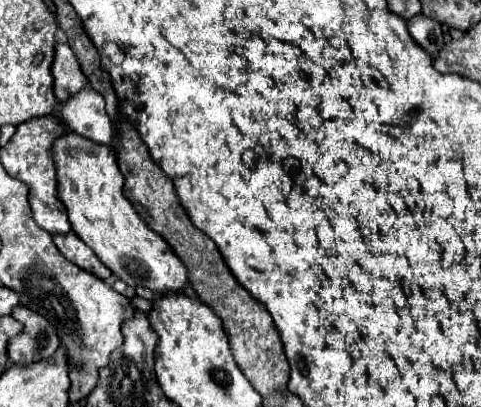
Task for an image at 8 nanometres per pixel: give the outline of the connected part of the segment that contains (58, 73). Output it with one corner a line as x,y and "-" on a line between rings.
64,41
56,43
54,63
52,63
52,77
54,77
54,95
58,101
66,101
70,95
78,93
86,87
86,77
78,65
76,55
72,53
70,45

